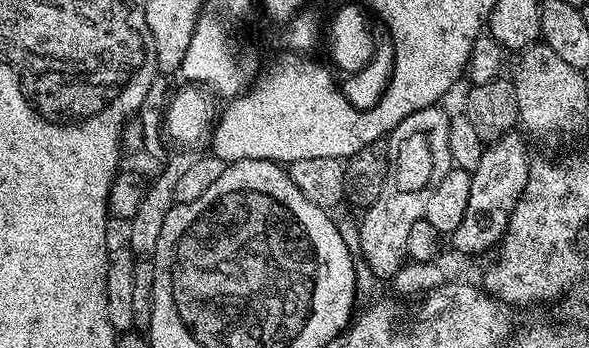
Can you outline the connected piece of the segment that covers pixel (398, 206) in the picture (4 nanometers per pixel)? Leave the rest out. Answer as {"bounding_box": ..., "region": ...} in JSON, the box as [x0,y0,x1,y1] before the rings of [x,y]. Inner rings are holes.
{"bounding_box":[357,105,453,278],"region":[[[430,105],[421,111],[413,111],[413,115],[401,119],[397,127],[386,138],[387,148],[387,178],[385,187],[381,187],[381,195],[377,195],[377,203],[366,206],[362,210],[363,222],[357,225],[357,246],[363,252],[366,268],[370,269],[376,278],[394,278],[395,272],[403,268],[408,260],[405,242],[409,240],[409,231],[413,223],[423,220],[425,203],[429,203],[432,185],[441,183],[441,179],[453,167],[449,135],[452,118],[442,113],[439,105]]]}

